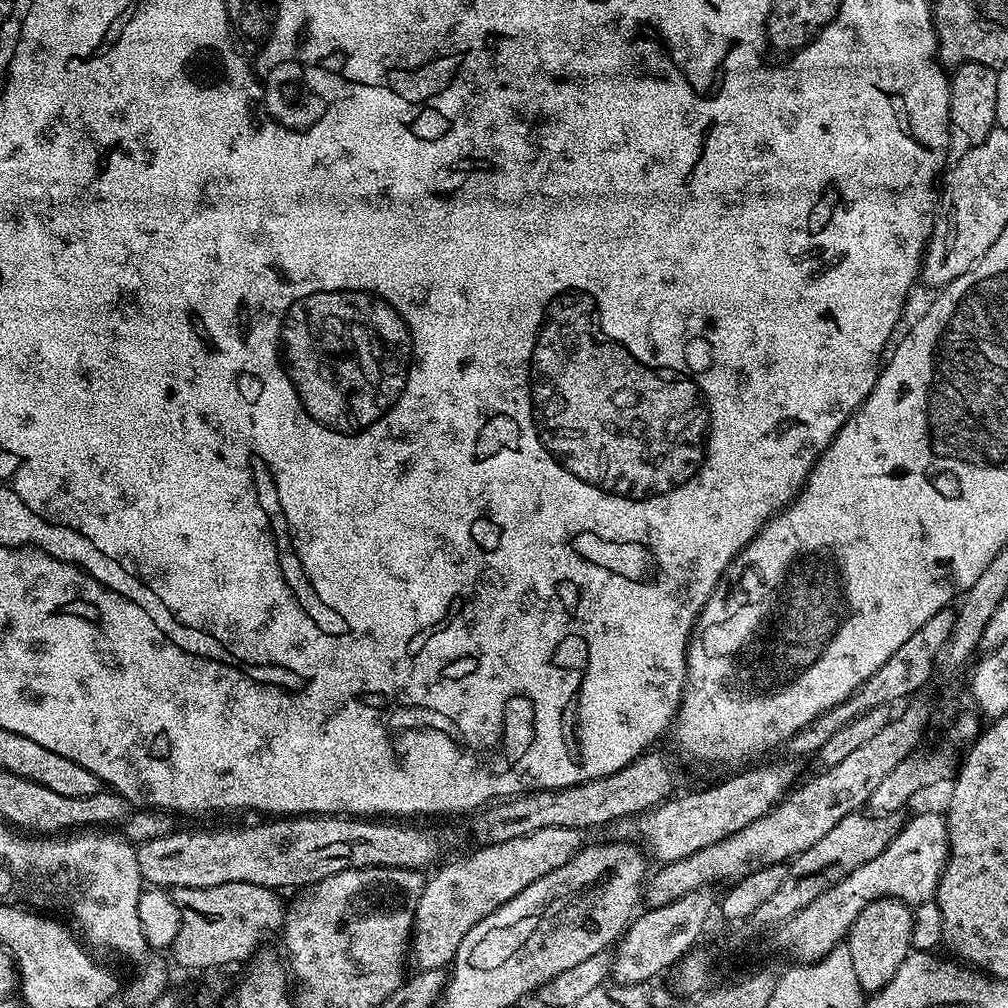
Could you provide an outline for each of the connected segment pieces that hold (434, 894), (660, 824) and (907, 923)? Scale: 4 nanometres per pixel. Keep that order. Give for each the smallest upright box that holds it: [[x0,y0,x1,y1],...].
[[410,826,585,970],[614,760,800,865],[846,899,913,994]]

